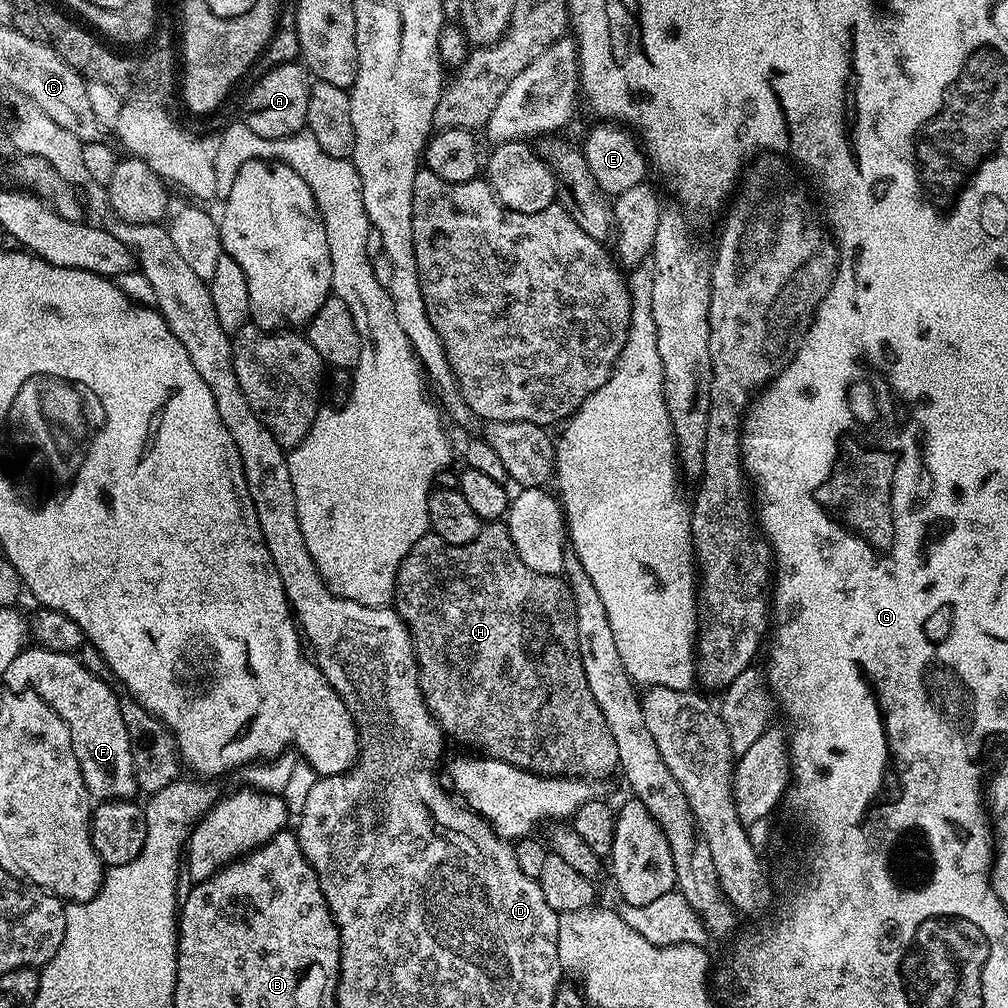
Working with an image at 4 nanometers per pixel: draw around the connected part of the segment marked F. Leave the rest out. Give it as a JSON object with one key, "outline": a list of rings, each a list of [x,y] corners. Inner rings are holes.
{"outline":[[[28,646],[6,666],[2,684],[6,688],[35,692],[64,719],[89,796],[102,801],[126,800],[137,795],[130,738],[126,734],[126,722],[122,722],[118,695],[112,692],[109,681],[99,680],[75,655]]]}

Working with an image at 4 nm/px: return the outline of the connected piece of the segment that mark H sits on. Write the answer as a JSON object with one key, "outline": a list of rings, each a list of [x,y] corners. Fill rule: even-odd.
{"outline":[[[488,522],[481,527],[478,538],[474,538],[468,544],[448,544],[444,539],[435,534],[426,534],[422,538],[418,538],[418,542],[414,542],[414,546],[406,554],[404,561],[400,563],[400,569],[396,571],[396,590],[394,593],[394,607],[404,623],[408,625],[408,632],[412,636],[412,645],[416,648],[416,662],[420,666],[420,689],[424,695],[424,705],[432,712],[432,716],[436,719],[437,724],[444,729],[449,737],[452,736],[456,740],[461,740],[464,744],[476,748],[477,753],[483,754],[485,757],[501,760],[502,762],[512,763],[519,768],[537,773],[541,776],[554,777],[581,777],[587,781],[599,781],[599,776],[608,776],[613,771],[619,769],[618,762],[618,746],[614,746],[614,734],[610,734],[610,730],[606,726],[606,718],[602,718],[602,710],[598,710],[598,702],[594,702],[594,694],[590,694],[590,686],[586,682],[586,670],[582,670],[582,658],[578,650],[578,630],[576,629],[576,611],[574,610],[574,602],[572,601],[572,592],[568,589],[567,579],[560,576],[547,576],[546,574],[538,574],[538,570],[530,570],[530,566],[526,566],[526,562],[522,562],[522,558],[518,558],[518,554],[512,545],[512,539],[508,533],[507,523],[504,522]]]}

